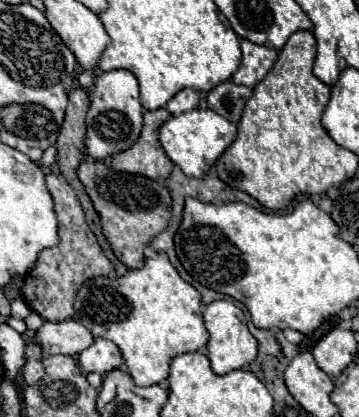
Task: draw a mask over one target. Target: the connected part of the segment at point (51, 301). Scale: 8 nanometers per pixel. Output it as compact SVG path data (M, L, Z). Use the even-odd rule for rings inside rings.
M54 174L46 176L46 186L54 198L56 216L60 222L60 244L46 248L36 262L36 268L26 276L24 280L24 296L28 306L38 312L48 322L62 322L74 316L74 296L78 288L92 278L108 276L112 272L112 262L106 258L104 250L100 248L96 236L88 228L88 222L84 218L82 206L76 198L76 192L70 188L70 184Z

